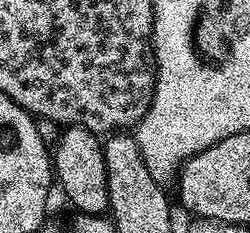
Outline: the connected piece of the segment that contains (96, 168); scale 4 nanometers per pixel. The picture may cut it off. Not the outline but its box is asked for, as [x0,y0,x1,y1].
[53,125,109,215]

